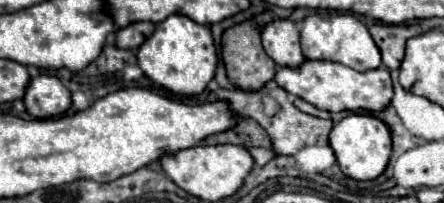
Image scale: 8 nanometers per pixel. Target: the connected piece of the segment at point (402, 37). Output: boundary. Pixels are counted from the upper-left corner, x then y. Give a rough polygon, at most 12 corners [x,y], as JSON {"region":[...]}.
{"region":[[374,24],[370,34],[386,68],[398,68],[418,24]]}

